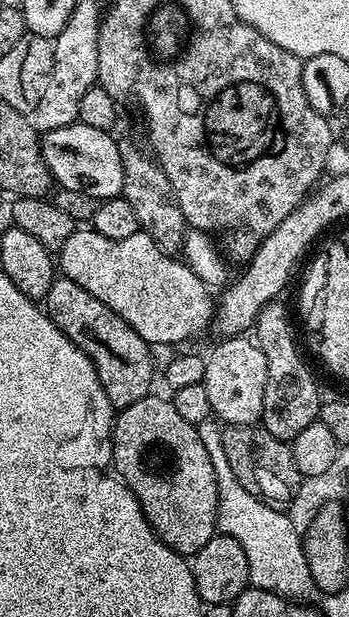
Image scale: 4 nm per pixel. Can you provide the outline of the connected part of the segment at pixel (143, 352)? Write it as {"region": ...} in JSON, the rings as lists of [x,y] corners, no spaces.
{"region":[[[61,275],[55,276],[52,287],[48,287],[44,298],[44,311],[56,323],[59,331],[70,340],[77,349],[82,349],[84,355],[90,357],[90,362],[94,365],[96,375],[104,387],[104,395],[108,395],[110,404],[115,410],[121,411],[127,409],[132,403],[136,403],[141,397],[147,396],[151,392],[150,380],[154,377],[154,365],[152,360],[151,346],[128,324],[112,307],[100,303],[96,295],[84,291],[80,283]]]}

